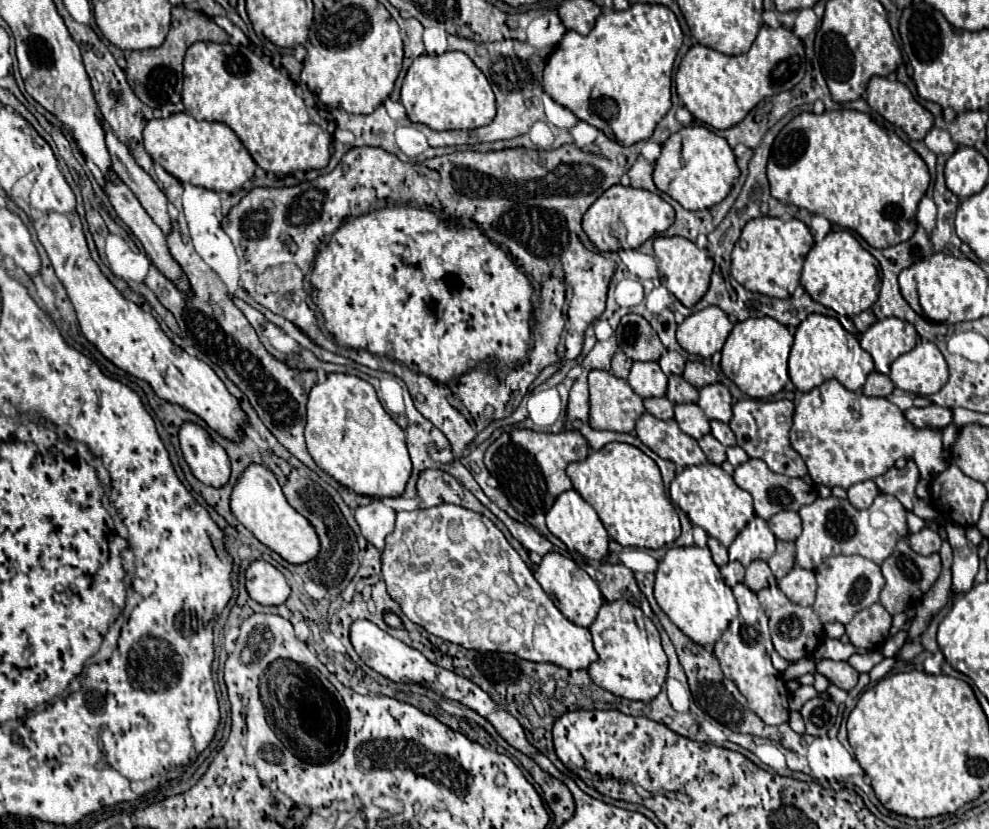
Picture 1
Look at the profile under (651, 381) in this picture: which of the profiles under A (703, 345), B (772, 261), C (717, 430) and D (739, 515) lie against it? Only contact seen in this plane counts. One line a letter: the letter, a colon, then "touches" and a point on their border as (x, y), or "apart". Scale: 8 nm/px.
A: apart
B: apart
C: apart
D: apart

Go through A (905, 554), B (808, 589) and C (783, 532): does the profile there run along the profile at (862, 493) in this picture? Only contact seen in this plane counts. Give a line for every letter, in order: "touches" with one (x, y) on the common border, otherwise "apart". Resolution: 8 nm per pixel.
A: apart
B: apart
C: apart

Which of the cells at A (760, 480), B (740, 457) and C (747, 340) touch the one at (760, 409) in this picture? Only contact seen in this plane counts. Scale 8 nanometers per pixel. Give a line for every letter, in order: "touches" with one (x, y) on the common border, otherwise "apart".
A: touches (773, 470)
B: touches (743, 450)
C: touches (753, 398)

